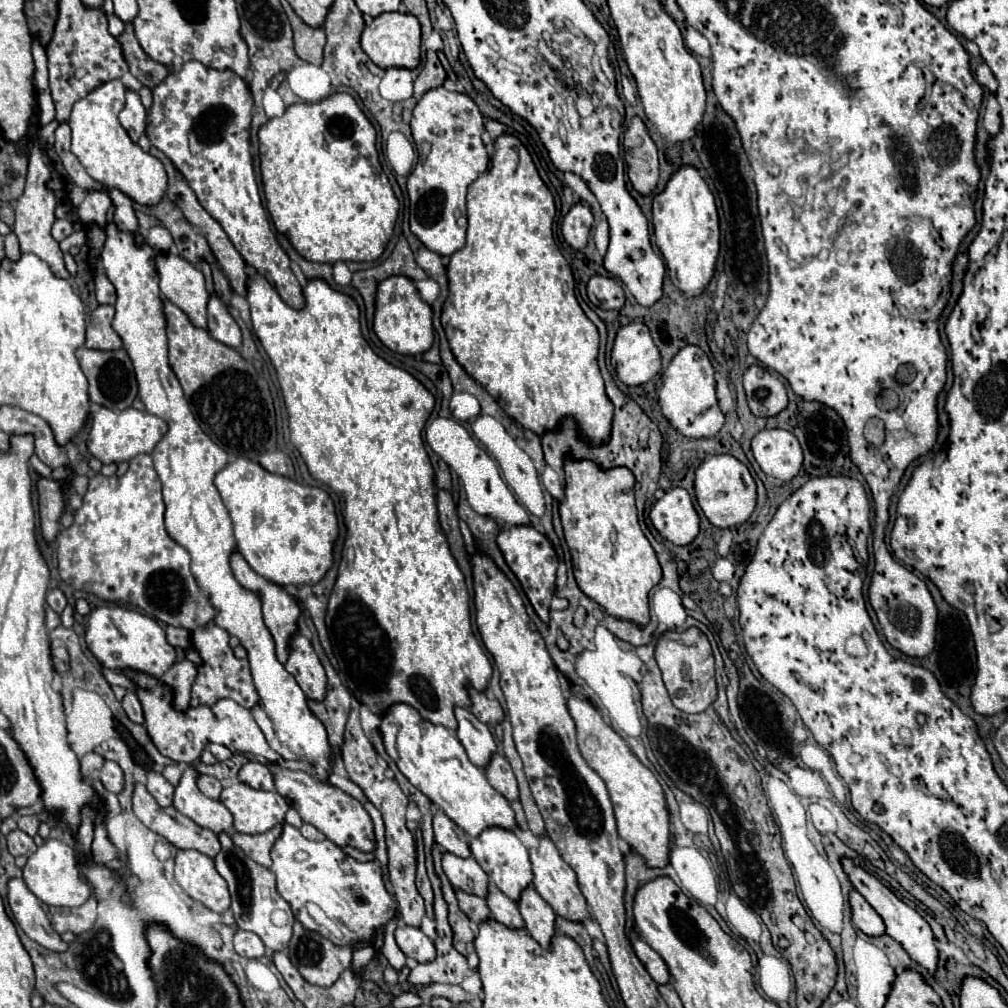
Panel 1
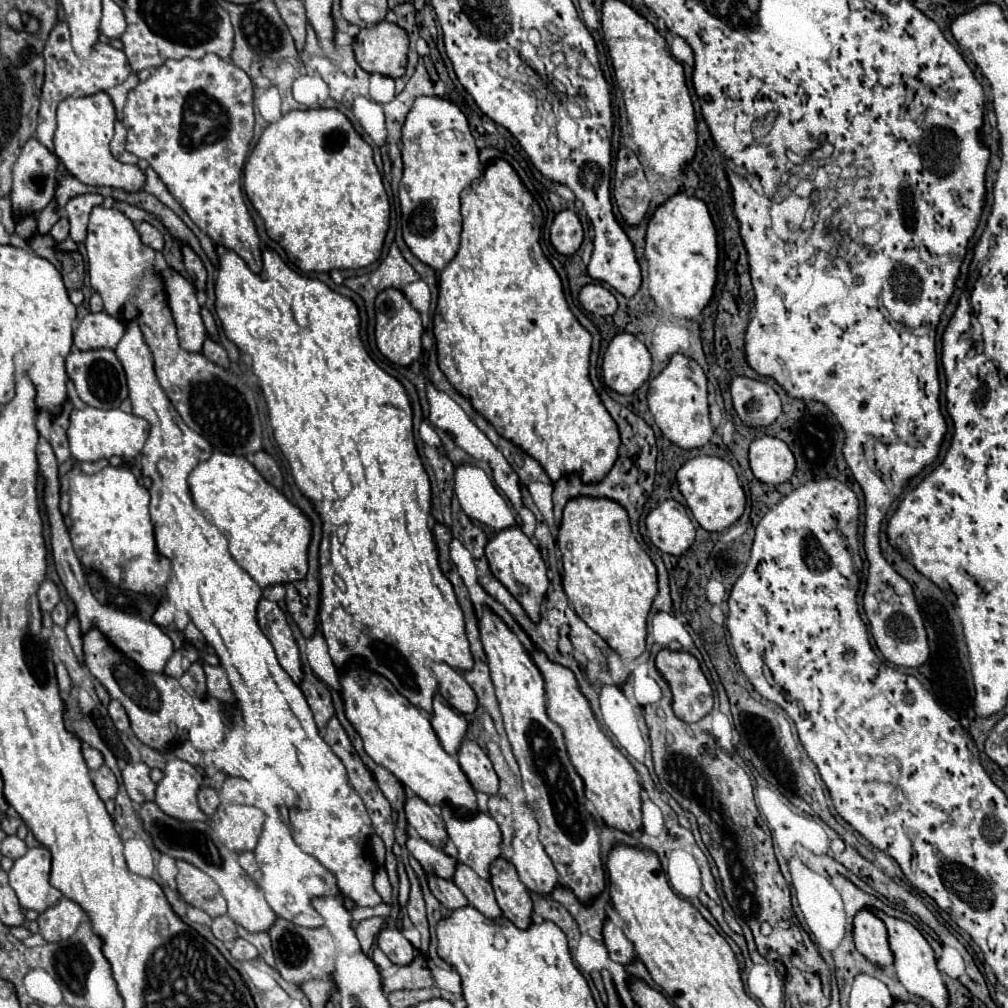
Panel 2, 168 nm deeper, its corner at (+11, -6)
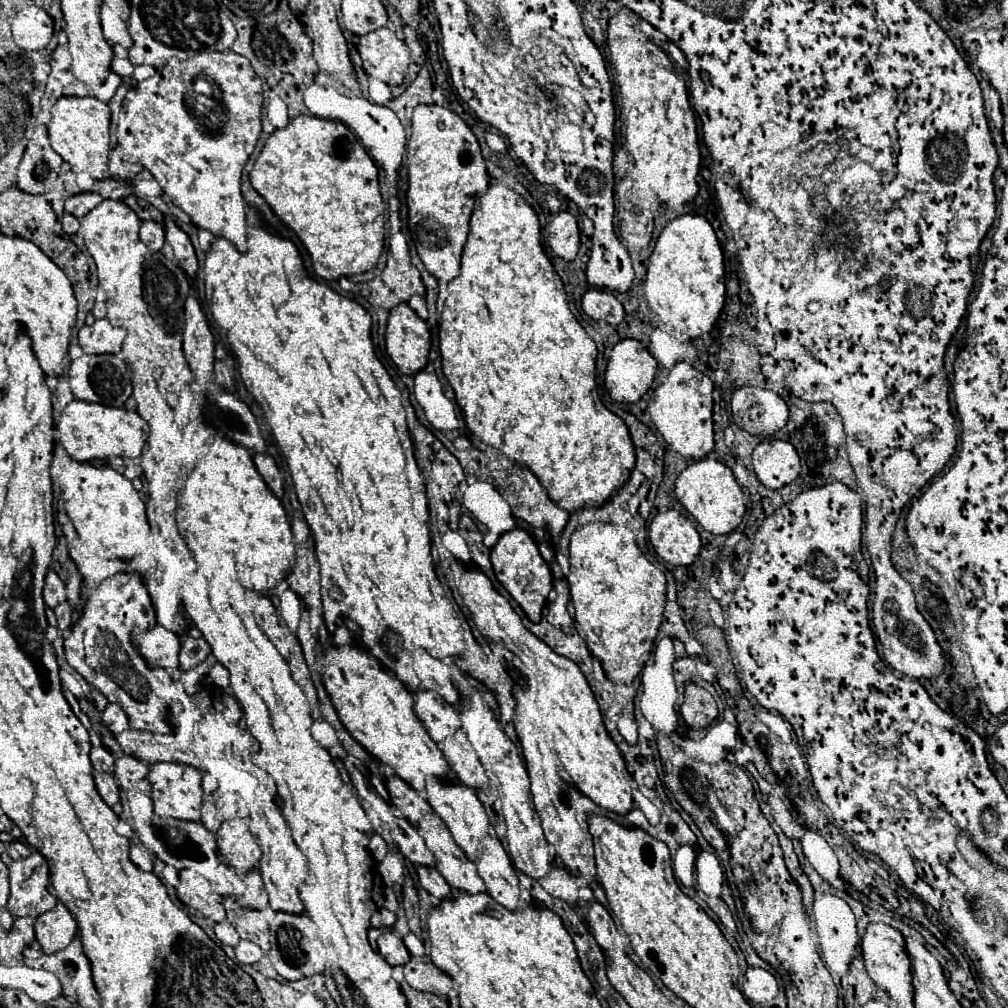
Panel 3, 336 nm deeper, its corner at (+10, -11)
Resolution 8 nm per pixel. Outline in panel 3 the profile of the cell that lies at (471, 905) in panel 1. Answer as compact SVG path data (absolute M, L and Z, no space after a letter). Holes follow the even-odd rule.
M419 868L419 882L431 896L435 896L439 900L453 898L453 890L449 888L447 880L433 868Z

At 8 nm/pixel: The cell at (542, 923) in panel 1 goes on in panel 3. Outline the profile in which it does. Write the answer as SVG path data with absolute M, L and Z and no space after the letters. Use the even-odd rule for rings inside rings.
M487 844L481 858L477 860L479 876L487 884L489 896L505 906L509 912L519 912L521 886L517 870L501 844Z

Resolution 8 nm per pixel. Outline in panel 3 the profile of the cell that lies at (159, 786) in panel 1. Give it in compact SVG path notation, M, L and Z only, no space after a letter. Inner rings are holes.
M119 756L115 764L115 774L125 792L135 792L137 784L149 776L151 768L135 756Z

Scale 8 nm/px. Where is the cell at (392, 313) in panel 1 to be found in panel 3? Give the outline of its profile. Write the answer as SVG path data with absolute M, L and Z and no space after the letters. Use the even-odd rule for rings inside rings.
M399 302L387 314L385 350L401 372L417 372L427 362L429 336L425 322L407 302Z

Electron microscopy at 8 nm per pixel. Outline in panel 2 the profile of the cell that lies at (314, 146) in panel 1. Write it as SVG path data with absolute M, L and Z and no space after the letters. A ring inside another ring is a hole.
M338 109L290 111L280 121L270 123L246 161L244 189L264 219L268 235L284 247L288 259L304 273L360 269L374 263L382 253L390 215L382 175L374 163L372 147Z

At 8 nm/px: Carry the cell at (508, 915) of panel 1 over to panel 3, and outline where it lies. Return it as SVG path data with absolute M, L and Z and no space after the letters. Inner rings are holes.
M443 826L433 830L421 830L421 836L425 838L429 850L437 858L437 870L451 884L455 892L467 892L467 894L487 892L475 862L465 858L465 854L457 848L457 844Z

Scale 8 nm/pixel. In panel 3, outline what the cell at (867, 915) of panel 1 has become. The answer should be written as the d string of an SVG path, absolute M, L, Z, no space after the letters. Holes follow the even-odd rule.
M869 924L861 938L861 952L865 972L871 976L871 980L887 990L899 1006L907 1006L911 1002L911 972L909 958L905 956L903 948L903 936L889 924Z

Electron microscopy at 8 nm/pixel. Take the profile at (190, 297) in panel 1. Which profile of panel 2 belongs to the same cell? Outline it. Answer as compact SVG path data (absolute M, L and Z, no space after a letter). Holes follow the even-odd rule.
M170 269L162 271L162 279L168 293L168 303L178 327L180 347L190 353L202 353L206 329L200 317L200 305L196 301L197 290L178 273Z

